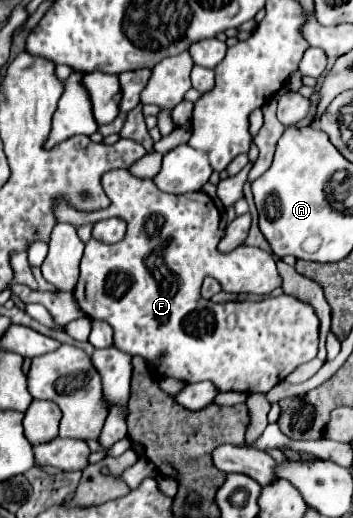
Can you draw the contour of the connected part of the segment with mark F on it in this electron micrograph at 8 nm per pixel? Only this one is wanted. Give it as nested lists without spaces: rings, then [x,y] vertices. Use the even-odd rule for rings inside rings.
[[[109,171],[101,179],[111,205],[101,211],[81,213],[59,203],[55,207],[55,217],[67,221],[75,227],[97,223],[101,219],[119,217],[127,223],[127,235],[115,245],[105,245],[99,241],[85,243],[85,253],[81,259],[81,277],[75,287],[75,299],[85,315],[93,319],[103,319],[115,329],[115,345],[129,355],[141,355],[147,363],[155,361],[165,353],[157,377],[177,377],[187,383],[211,381],[219,385],[219,391],[241,391],[241,393],[267,393],[277,383],[281,383],[291,371],[301,363],[317,357],[319,349],[319,317],[315,309],[291,295],[268,296],[265,301],[230,301],[211,303],[199,293],[205,277],[215,277],[223,291],[231,293],[261,293],[267,295],[281,285],[281,277],[275,265],[273,253],[259,247],[239,245],[229,253],[217,249],[225,231],[219,229],[219,215],[213,199],[203,191],[187,195],[171,195],[157,189],[151,179],[133,177],[129,171]]]

